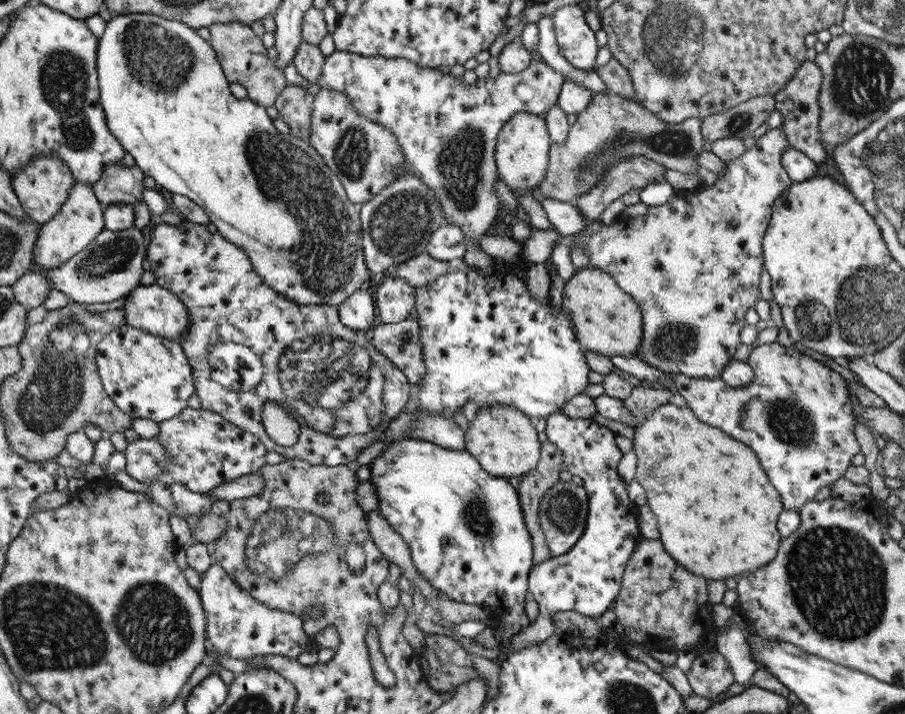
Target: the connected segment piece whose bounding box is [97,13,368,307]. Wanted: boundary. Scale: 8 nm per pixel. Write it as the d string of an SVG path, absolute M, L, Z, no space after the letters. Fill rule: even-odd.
M132 13L114 15L107 22L100 36L100 51L97 53L97 66L100 71L101 104L105 110L107 126L121 142L122 147L134 157L135 164L142 172L165 188L165 193L176 193L194 201L202 207L217 232L229 239L231 243L241 247L246 252L258 274L262 274L266 286L296 303L309 305L340 306L356 290L368 280L367 264L364 264L362 254L362 226L360 226L360 204L354 203L346 194L340 176L322 158L321 153L306 139L297 135L283 134L274 128L266 108L260 103L249 99L238 99L230 94L227 76L224 76L224 66L217 57L211 43L204 40L186 23L174 19L162 18L161 15Z

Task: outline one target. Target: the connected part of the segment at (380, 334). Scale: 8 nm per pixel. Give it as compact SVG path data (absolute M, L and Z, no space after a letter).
M416 310L400 323L380 324L373 328L373 346L386 356L408 377L409 384L417 385L424 377L420 328L416 323Z

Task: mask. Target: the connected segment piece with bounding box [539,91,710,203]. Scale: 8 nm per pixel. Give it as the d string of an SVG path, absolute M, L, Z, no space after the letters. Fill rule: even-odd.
M594 91L590 105L581 113L577 114L577 122L570 126L566 140L560 144L551 144L549 152L549 164L539 188L544 194L554 200L560 202L575 202L576 198L586 194L586 191L592 190L592 187L604 177L606 169L630 155L646 156L662 166L682 172L682 174L696 174L698 172L698 156L700 152L710 150L709 142L702 137L703 119L700 117L692 117L678 124L669 124L659 120L658 116L654 116L649 110L646 110L638 101L632 101L628 97L622 97L616 93Z

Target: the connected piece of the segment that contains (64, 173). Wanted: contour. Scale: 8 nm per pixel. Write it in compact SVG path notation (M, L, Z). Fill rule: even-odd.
M42 155L30 160L30 164L22 165L18 173L12 176L12 188L19 198L25 214L32 220L43 225L53 220L58 212L61 212L62 205L70 197L70 189L76 181L73 171L60 157L56 155Z

